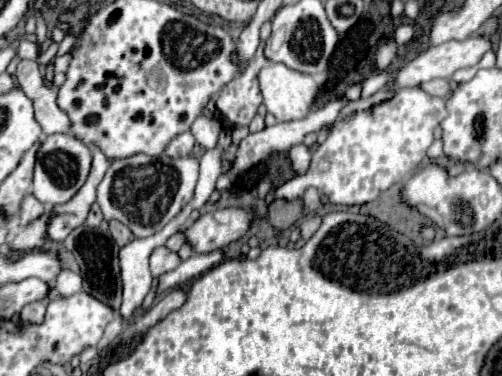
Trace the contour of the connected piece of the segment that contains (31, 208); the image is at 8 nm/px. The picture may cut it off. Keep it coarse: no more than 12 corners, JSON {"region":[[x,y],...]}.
{"region":[[26,194],[20,206],[22,226],[44,214],[32,194]]}

